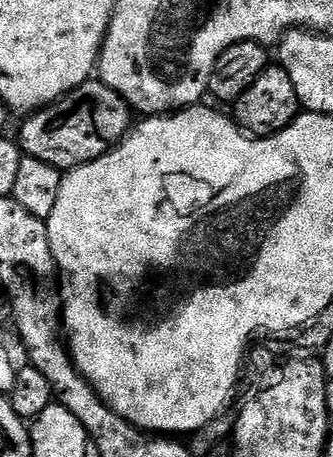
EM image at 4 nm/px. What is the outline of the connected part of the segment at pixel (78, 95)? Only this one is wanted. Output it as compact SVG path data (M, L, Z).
M91 80L50 106L33 111L16 133L16 141L25 157L44 160L44 164L69 172L114 149L130 133L130 117L130 106L120 95L101 80Z

